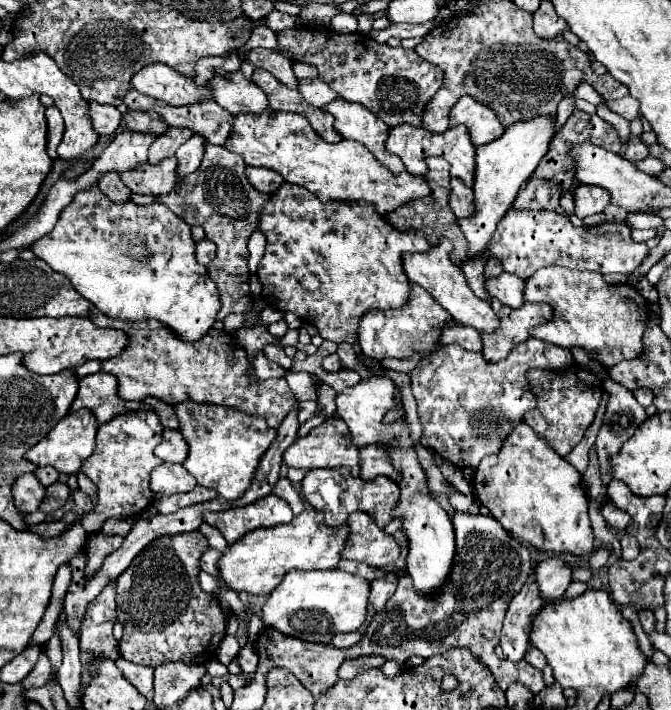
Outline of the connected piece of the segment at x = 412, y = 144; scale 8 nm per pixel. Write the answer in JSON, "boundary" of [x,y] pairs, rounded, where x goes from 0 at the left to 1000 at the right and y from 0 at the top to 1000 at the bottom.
{"boundary":[[[596,175],[593,180],[578,183],[575,211],[581,217],[590,217],[602,228],[605,239],[620,248],[635,242],[635,220],[656,220],[668,225],[674,248],[683,248],[694,262],[706,259],[706,203],[700,200],[700,189],[689,177],[668,180],[665,186],[638,186],[635,180],[611,180],[611,175]]]}

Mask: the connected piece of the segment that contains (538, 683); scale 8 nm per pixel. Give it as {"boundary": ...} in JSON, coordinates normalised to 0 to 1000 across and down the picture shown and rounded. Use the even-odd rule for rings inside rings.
{"boundary":[[[677,721],[674,738],[680,744],[677,746],[680,789],[677,789],[671,817],[665,817],[665,825],[659,823],[659,828],[653,828],[653,834],[647,834],[647,839],[626,839],[617,831],[611,811],[602,808],[593,820],[587,839],[575,848],[575,856],[569,862],[557,865],[551,882],[545,885],[542,899],[534,904],[539,921],[566,921],[575,930],[590,930],[599,935],[614,924],[641,927],[647,921],[659,921],[659,918],[671,915],[674,910],[689,910],[689,913],[700,913],[706,921],[712,921],[718,927],[721,935],[727,935],[727,941],[733,944],[742,966],[750,973],[756,972],[760,961],[772,958],[781,966],[787,966],[796,977],[802,977],[811,969],[805,944],[793,941],[784,930],[757,932],[757,930],[745,930],[736,921],[736,910],[745,904],[745,887],[748,887],[748,876],[754,868],[754,851],[760,851],[760,845],[775,834],[775,828],[781,825],[781,820],[793,803],[787,769],[766,761],[766,755],[760,755],[733,727],[718,727],[718,724],[703,727],[703,724],[692,724],[692,721]]]}

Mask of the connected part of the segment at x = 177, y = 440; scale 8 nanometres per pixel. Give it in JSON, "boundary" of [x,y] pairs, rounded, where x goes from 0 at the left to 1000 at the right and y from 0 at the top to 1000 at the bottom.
{"boundary":[[[244,606],[241,623],[232,628],[230,639],[241,651],[274,651],[280,642],[280,628],[271,620],[271,611],[265,606]]]}

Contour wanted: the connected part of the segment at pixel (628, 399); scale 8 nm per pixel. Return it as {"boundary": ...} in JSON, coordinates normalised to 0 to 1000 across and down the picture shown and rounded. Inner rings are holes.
{"boundary":[[[912,532],[900,535],[900,549],[906,552],[909,563],[903,569],[897,603],[888,617],[891,645],[894,645],[894,665],[900,682],[912,676],[909,665],[909,642],[915,642],[927,625],[945,611],[945,606],[966,589],[960,575],[945,563],[942,549],[915,538]]]}

